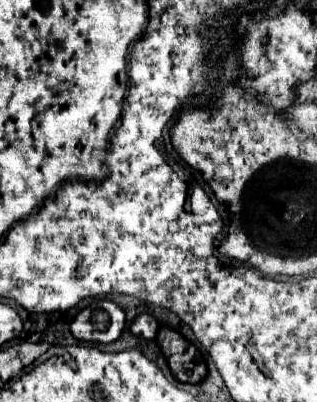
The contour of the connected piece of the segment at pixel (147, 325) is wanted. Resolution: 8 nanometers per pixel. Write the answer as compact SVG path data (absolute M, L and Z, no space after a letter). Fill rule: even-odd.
M147 313L137 315L135 321L131 323L131 333L137 337L143 337L143 339L153 339L157 329L159 329L159 323L155 321L153 315L147 315Z

